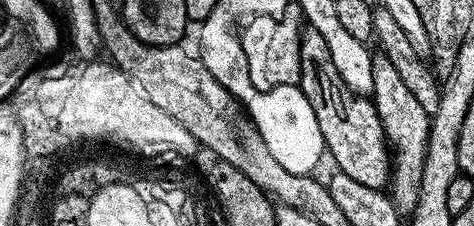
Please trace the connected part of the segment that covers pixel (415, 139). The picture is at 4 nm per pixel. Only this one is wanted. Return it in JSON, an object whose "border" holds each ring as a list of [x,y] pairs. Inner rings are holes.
{"border":[[[382,54],[373,56],[373,91],[371,93],[373,104],[381,119],[385,131],[386,141],[395,149],[395,168],[401,172],[420,173],[422,164],[425,163],[425,147],[429,145],[430,116],[427,110],[407,90],[395,66],[391,66],[391,58]]]}

